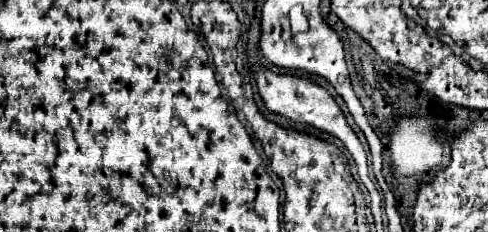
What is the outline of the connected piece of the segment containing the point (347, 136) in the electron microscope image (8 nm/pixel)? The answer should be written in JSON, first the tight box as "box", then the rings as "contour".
{"box":[254,62,370,182],"contour":[[[256,62],[254,66],[254,74],[256,74],[256,86],[258,86],[258,94],[262,96],[264,100],[264,106],[274,112],[274,114],[280,114],[296,124],[304,122],[308,126],[314,126],[322,132],[328,132],[332,134],[334,138],[338,138],[346,150],[350,152],[350,156],[354,158],[356,166],[358,166],[358,174],[362,178],[362,182],[370,180],[368,178],[368,164],[366,164],[366,152],[358,140],[358,136],[354,134],[354,130],[346,124],[346,118],[342,114],[342,110],[338,108],[338,104],[334,102],[334,98],[324,90],[320,88],[318,84],[314,84],[312,80],[308,78],[298,78],[298,76],[290,76],[290,74],[276,74],[272,70],[268,70],[266,66],[262,66],[260,62]]]}

